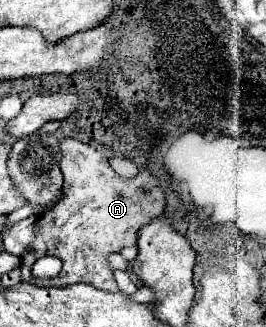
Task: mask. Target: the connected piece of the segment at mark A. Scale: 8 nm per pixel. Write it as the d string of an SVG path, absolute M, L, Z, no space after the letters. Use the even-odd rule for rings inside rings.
M62 139L60 149L64 155L60 161L60 169L64 173L62 199L38 221L38 237L22 257L22 281L38 287L68 287L74 283L88 283L104 291L118 291L108 255L120 251L122 247L136 245L136 231L146 223L146 217L164 211L166 195L160 187L162 179L150 169L142 169L136 177L124 179L110 167L104 153L80 143L78 139ZM44 255L56 255L62 259L64 267L58 277L32 277L30 267Z

